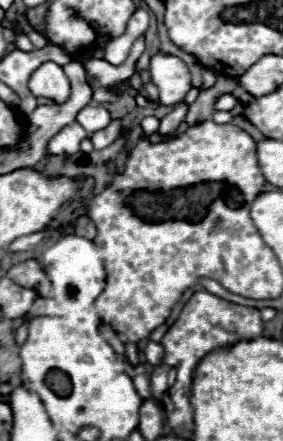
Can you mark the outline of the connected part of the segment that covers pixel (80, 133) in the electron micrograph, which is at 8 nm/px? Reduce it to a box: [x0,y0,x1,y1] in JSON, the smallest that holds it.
[46,122,88,156]

